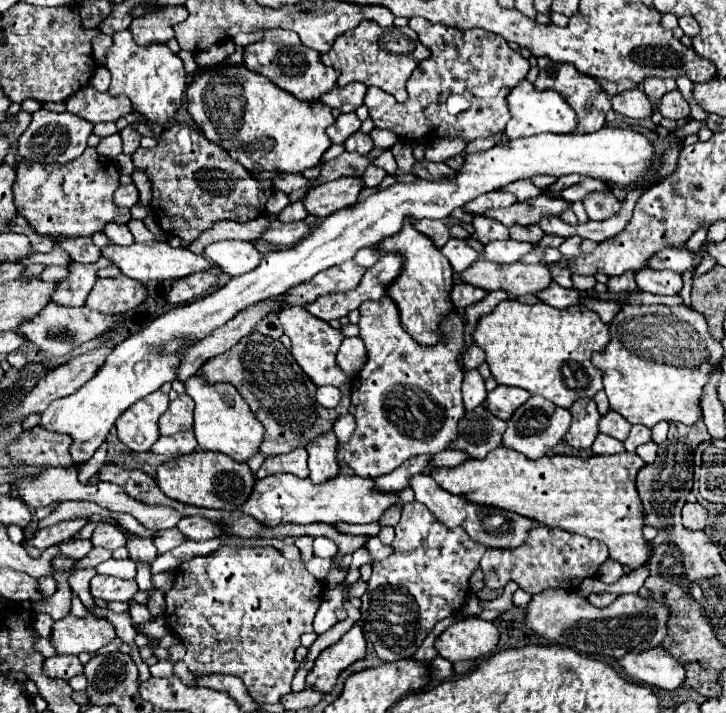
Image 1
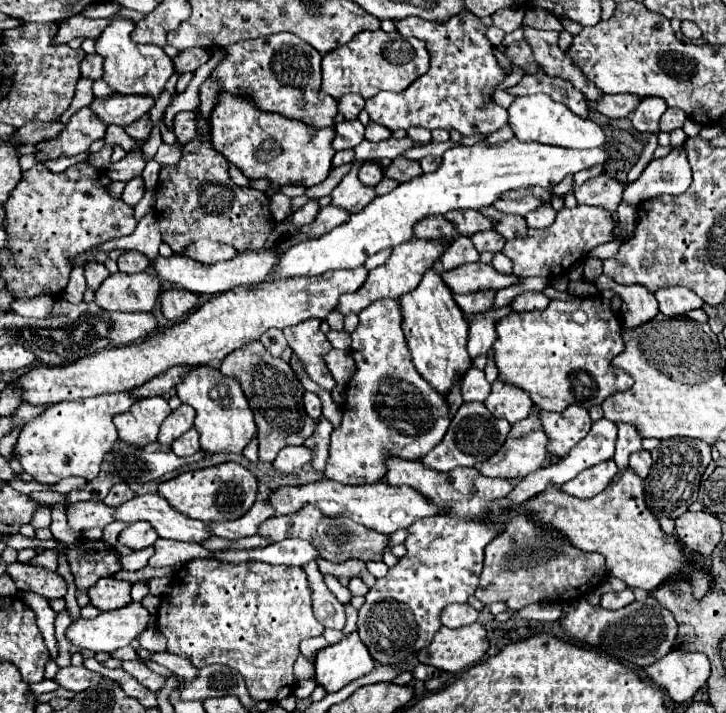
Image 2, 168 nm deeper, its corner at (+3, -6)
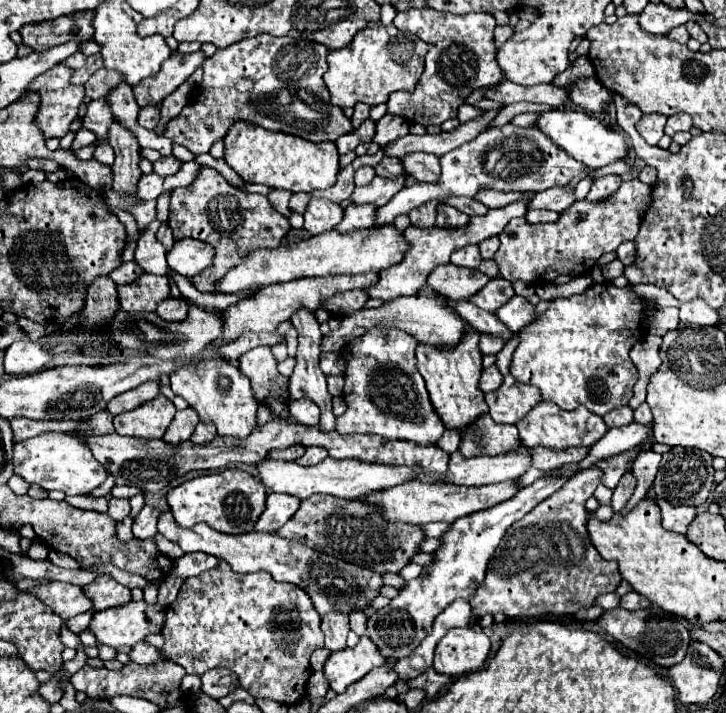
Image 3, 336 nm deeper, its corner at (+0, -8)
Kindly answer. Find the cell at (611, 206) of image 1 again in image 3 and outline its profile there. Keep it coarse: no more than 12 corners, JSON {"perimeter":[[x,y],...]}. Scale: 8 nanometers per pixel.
{"perimeter":[[600,176],[592,182],[586,200],[596,202],[614,194],[622,178]]}

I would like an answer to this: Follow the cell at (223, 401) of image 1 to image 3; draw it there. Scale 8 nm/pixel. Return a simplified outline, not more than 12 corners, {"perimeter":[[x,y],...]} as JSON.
{"perimeter":[[222,358],[182,366],[170,388],[220,436],[246,438],[258,402]]}

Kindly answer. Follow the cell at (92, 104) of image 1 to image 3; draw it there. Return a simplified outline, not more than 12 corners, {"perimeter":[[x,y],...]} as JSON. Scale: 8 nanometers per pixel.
{"perimeter":[[172,52],[154,78],[134,86],[140,108],[156,106],[204,64],[204,52]]}

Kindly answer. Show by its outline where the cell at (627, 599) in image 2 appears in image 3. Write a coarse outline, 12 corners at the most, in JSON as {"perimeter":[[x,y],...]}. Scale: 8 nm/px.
{"perimeter":[[638,592],[622,596],[620,608],[648,608],[650,600]]}

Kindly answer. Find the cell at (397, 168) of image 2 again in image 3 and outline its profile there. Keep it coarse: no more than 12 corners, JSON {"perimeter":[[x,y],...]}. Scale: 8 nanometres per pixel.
{"perimeter":[[384,156],[374,170],[382,178],[404,172],[398,158]]}

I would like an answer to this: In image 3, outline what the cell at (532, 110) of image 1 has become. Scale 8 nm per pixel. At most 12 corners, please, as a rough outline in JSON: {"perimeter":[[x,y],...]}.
{"perimeter":[[582,110],[542,112],[538,126],[588,170],[624,160],[628,144]]}

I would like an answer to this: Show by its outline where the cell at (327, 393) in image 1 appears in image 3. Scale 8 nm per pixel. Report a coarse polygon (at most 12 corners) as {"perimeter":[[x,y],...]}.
{"perimeter":[[306,398],[288,410],[304,426],[320,422],[320,408]]}

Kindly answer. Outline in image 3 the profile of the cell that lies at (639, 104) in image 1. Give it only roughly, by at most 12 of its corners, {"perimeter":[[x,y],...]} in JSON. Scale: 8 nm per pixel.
{"perimeter":[[592,74],[566,88],[586,112],[606,112],[610,92]]}

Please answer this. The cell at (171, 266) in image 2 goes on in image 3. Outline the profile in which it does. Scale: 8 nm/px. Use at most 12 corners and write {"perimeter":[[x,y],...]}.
{"perimeter":[[394,224],[250,252],[222,294],[380,272],[408,252]]}

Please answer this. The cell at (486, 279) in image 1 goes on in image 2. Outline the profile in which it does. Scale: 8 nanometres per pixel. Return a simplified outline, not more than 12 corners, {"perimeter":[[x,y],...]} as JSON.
{"perimeter":[[483,262],[441,272],[455,294],[501,290],[523,278]]}

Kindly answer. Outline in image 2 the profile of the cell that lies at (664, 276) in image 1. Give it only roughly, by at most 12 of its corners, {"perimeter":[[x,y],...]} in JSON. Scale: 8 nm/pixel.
{"perimeter":[[683,286],[655,292],[665,316],[683,316],[703,300]]}

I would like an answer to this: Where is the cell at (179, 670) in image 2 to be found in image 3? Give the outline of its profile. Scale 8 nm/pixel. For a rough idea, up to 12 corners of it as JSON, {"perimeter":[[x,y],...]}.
{"perimeter":[[138,642],[128,658],[138,664],[162,660],[160,652],[146,642]]}

